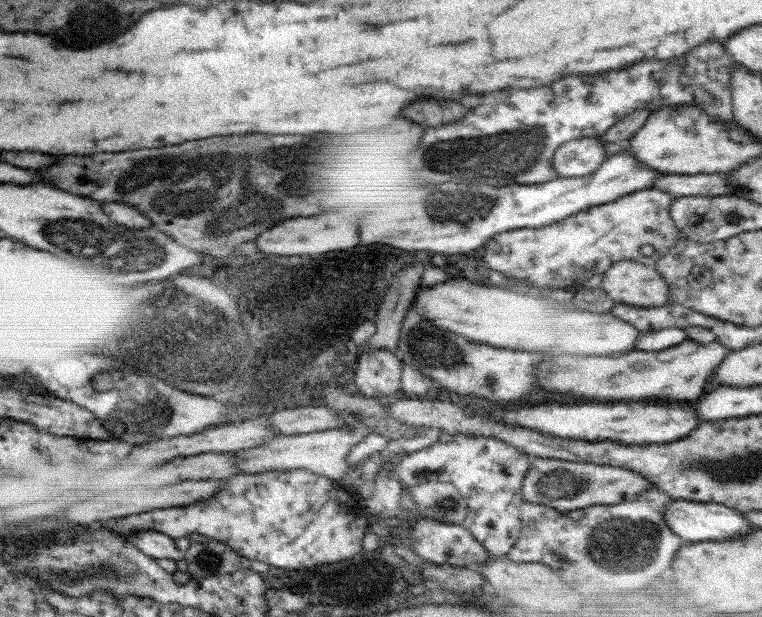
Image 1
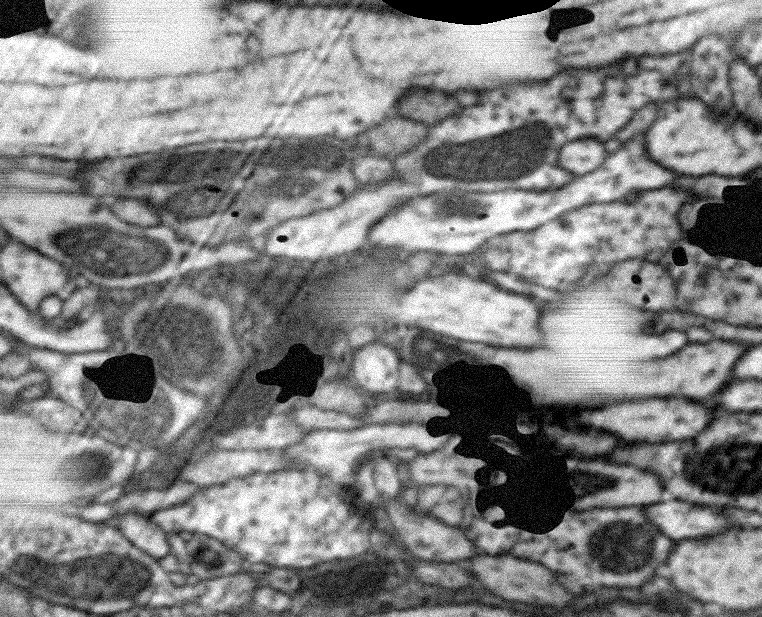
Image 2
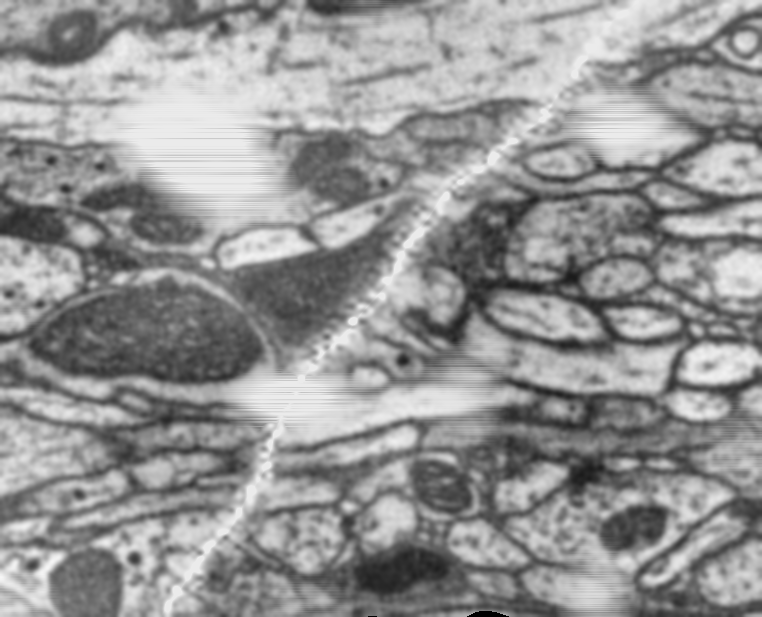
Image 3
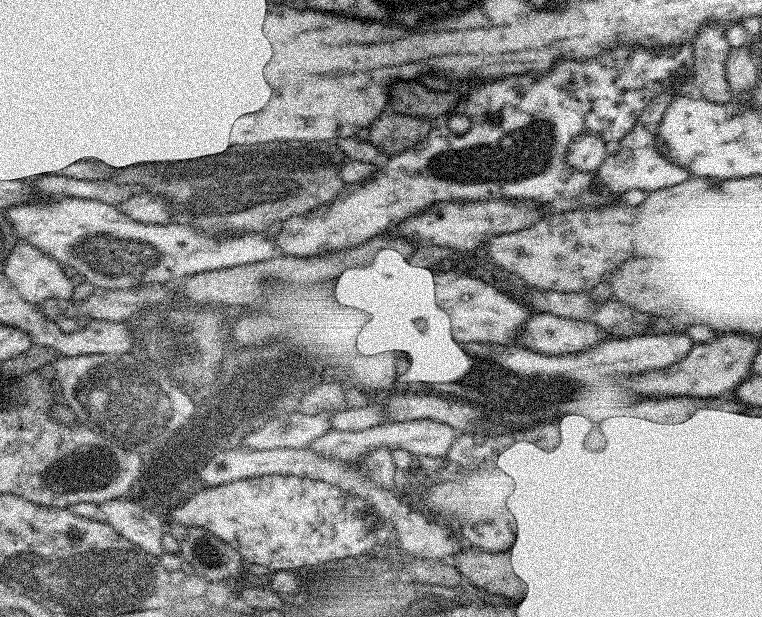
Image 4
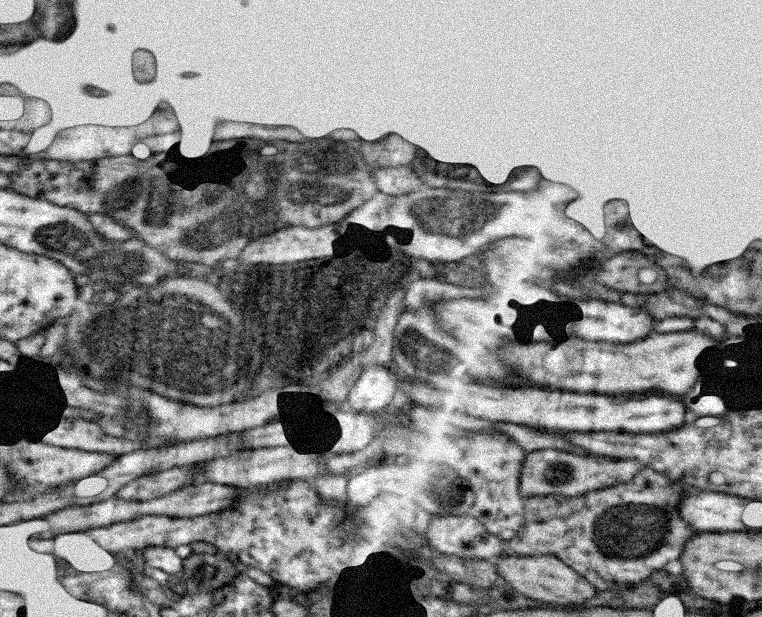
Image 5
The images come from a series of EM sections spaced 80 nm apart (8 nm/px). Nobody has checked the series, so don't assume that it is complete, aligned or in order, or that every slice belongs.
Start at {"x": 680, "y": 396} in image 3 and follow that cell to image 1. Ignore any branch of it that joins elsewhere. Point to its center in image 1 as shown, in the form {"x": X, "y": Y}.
{"x": 725, "y": 402}

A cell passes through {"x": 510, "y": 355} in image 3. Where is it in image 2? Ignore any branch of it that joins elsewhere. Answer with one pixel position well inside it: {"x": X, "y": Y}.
{"x": 703, "y": 369}

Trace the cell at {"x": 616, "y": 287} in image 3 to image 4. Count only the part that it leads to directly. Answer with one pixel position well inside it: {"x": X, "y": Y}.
{"x": 651, "y": 286}

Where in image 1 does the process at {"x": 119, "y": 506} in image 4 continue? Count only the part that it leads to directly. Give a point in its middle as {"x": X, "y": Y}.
{"x": 156, "y": 545}

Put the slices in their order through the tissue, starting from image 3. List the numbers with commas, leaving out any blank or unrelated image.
3, 5, 1, 2, 4

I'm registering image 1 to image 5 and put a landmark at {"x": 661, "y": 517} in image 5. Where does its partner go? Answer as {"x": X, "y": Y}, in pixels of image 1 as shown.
{"x": 656, "y": 527}

